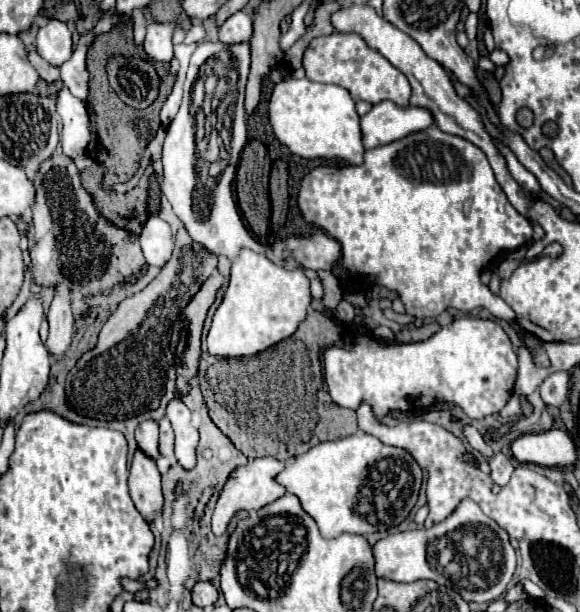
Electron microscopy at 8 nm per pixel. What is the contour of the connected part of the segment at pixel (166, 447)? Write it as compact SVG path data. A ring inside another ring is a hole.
M164 417L160 419L160 445L158 445L161 457L157 461L157 467L161 474L176 463L174 457L174 433L170 427L170 421Z

